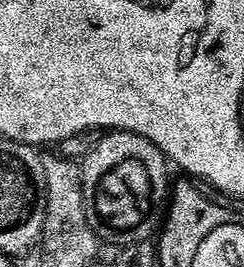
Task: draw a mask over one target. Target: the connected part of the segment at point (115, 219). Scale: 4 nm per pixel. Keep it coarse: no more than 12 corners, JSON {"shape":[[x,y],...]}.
{"shape":[[109,130],[80,161],[87,222],[124,246],[160,229],[167,158]]}

